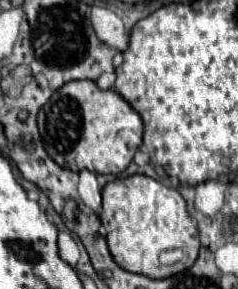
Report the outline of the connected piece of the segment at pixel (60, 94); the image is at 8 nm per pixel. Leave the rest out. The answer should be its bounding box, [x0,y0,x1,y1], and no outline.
[38,81,142,173]

